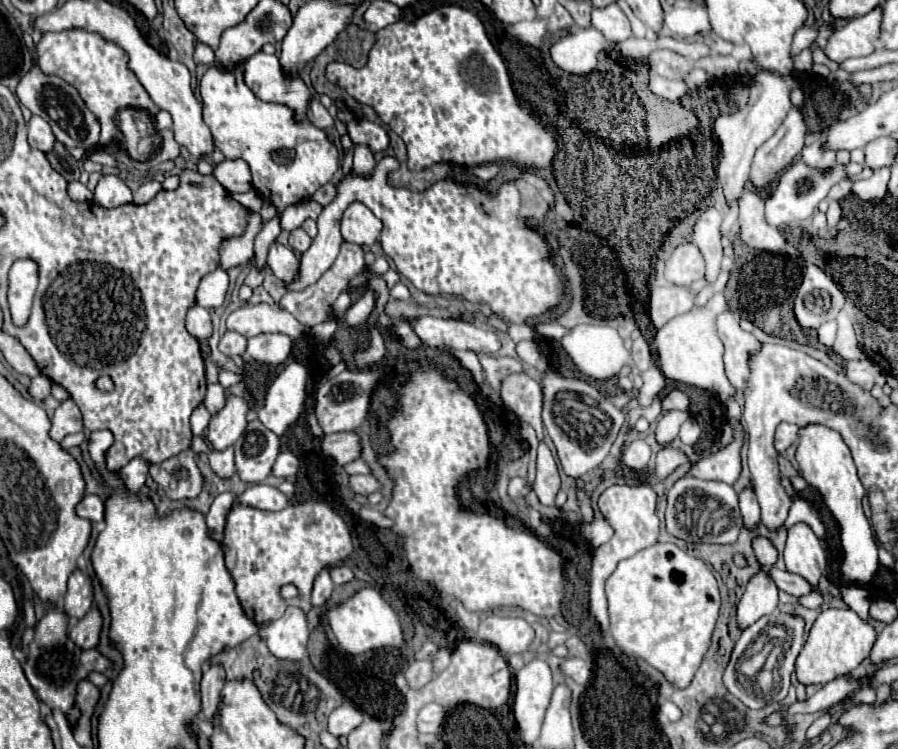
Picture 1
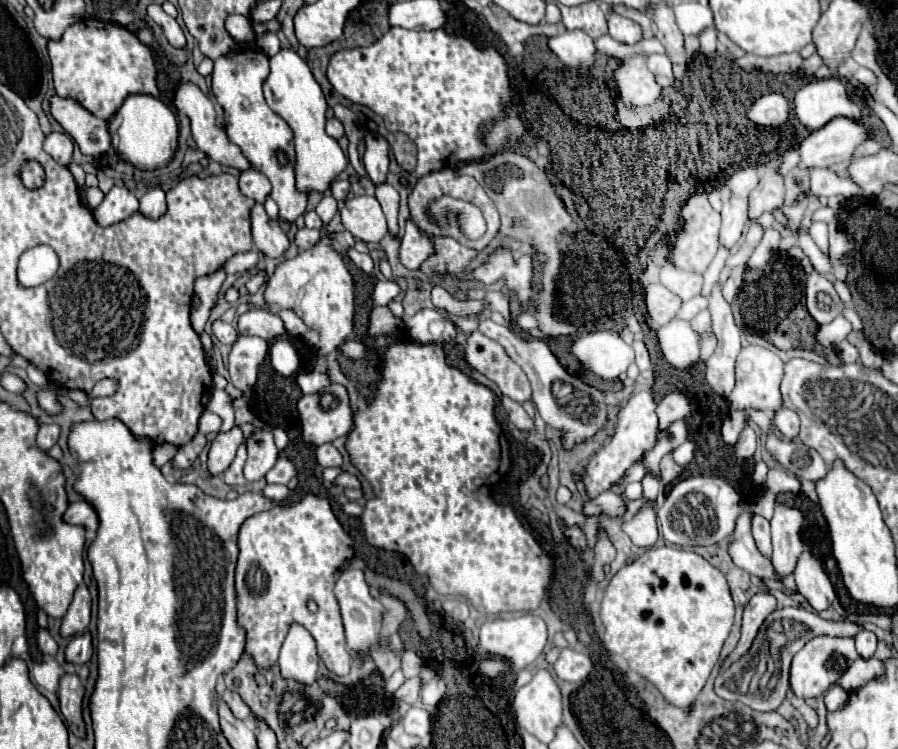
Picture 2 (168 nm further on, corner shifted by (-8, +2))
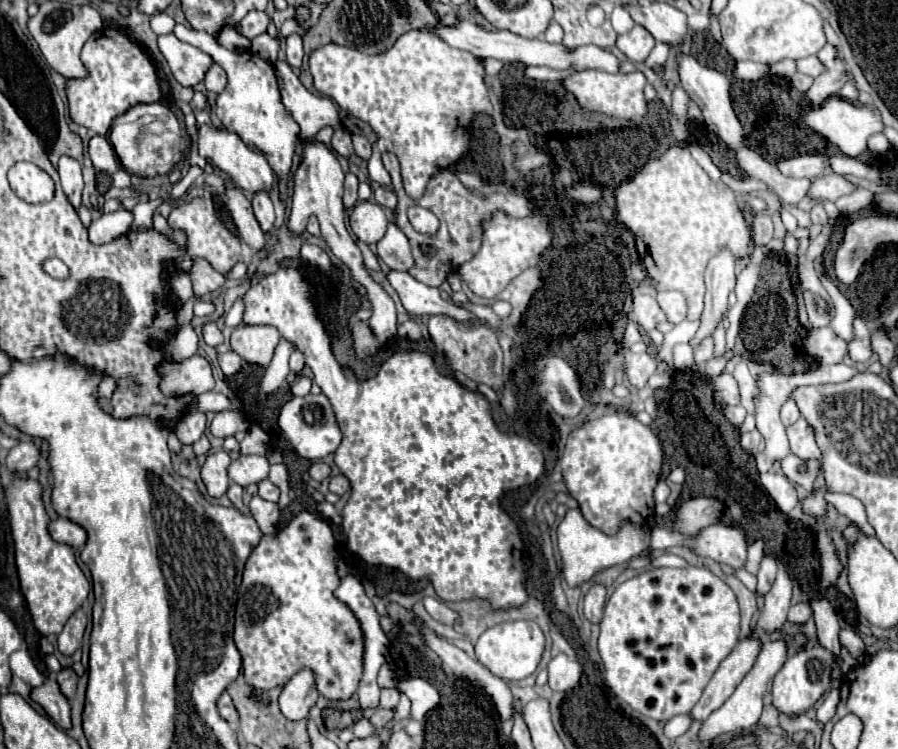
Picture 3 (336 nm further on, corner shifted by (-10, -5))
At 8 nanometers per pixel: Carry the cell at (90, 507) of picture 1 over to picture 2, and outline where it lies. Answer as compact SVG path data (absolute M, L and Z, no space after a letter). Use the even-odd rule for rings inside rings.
M85 500L73 502L69 504L69 508L63 514L63 520L67 524L75 524L75 526L83 526L89 534L93 534L97 530L97 514L93 512L91 504Z

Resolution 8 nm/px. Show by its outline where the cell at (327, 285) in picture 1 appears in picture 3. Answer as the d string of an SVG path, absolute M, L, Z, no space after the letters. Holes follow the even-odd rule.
M281 339L277 349L275 349L275 355L263 375L263 381L261 381L261 391L259 391L259 399L263 401L267 397L267 393L273 393L277 391L285 377L289 375L289 355L295 351L295 343L291 343L289 339Z

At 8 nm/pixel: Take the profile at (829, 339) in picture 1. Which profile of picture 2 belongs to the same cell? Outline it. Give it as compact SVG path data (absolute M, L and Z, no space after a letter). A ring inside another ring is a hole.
M837 316L833 322L825 324L825 326L819 326L815 338L821 346L837 346L841 340L847 338L847 334L851 332L851 322L845 320L843 316Z

